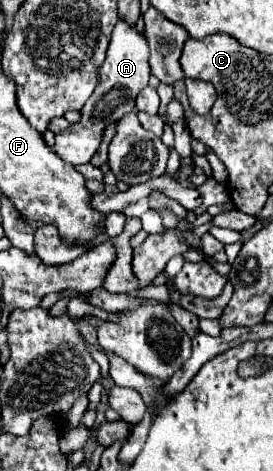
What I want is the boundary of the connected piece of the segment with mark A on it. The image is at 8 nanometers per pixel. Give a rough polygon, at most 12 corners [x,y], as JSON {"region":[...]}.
{"region":[[120,17],[98,87],[54,151],[82,165],[150,79],[146,35]]}

